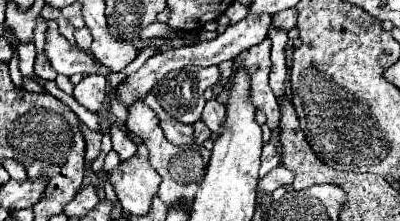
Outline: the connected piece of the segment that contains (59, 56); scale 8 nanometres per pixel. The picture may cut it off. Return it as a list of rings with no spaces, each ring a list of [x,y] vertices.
[[[47,21],[47,43],[45,43],[45,53],[49,57],[51,67],[65,75],[71,77],[75,73],[91,75],[91,73],[105,73],[105,69],[83,49],[73,47],[57,29],[55,21]]]

